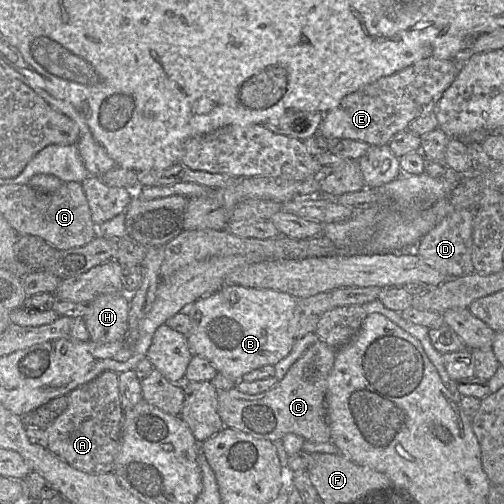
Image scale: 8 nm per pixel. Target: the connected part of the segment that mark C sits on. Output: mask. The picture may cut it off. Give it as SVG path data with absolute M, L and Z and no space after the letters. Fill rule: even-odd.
M317 340L270 390L256 395L242 393L236 387L218 391L218 414L224 427L271 442L281 440L290 433L313 443L330 442L325 395L335 353L335 349Z

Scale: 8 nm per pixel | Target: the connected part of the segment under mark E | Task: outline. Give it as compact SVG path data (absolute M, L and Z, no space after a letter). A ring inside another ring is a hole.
M428 58L392 75L382 77L358 91L345 96L338 106L325 113L317 134L325 139L357 140L365 142L369 146L386 145L394 135L406 130L410 122L414 119L427 116L433 112L437 102L457 77L461 64L462 60L458 59L440 60Z

